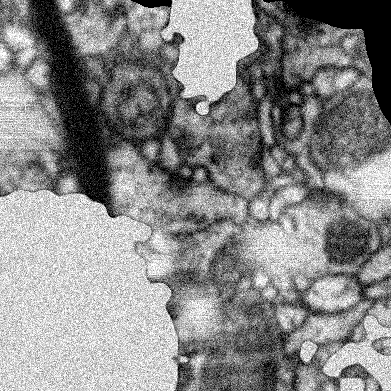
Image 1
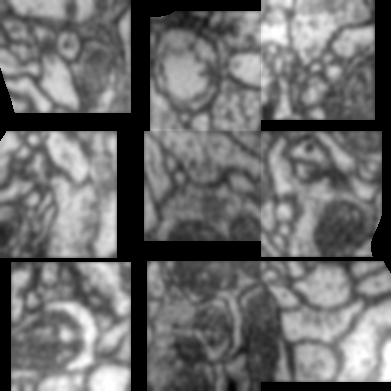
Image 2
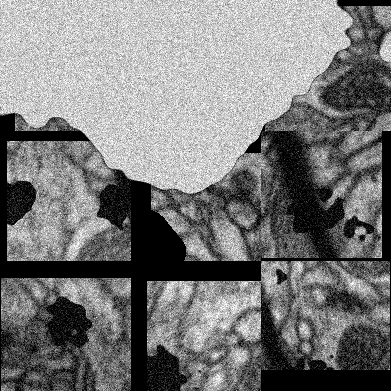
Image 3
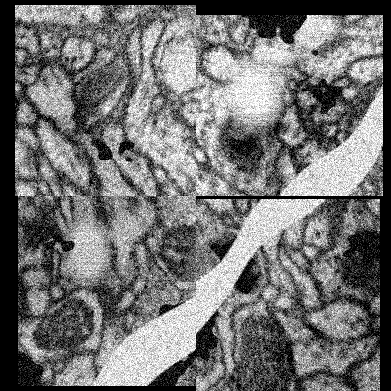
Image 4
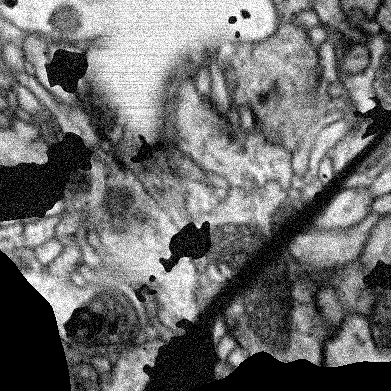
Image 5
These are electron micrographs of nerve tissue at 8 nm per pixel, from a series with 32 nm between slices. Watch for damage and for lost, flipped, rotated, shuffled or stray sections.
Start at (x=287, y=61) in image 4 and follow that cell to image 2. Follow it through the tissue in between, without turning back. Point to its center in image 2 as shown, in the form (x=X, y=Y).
(x=273, y=29)

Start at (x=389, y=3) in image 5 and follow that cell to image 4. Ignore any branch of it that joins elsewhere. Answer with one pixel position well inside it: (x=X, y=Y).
(x=367, y=71)

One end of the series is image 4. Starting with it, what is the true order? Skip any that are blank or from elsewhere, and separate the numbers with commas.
4, 2, 3, 1, 5

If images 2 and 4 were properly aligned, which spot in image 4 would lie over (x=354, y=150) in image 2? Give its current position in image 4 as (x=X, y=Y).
(x=378, y=175)

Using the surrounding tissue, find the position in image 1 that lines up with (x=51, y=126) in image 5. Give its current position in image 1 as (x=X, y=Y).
(x=56, y=153)

